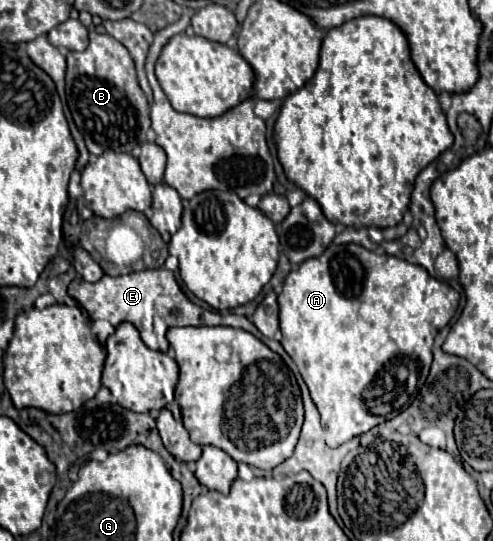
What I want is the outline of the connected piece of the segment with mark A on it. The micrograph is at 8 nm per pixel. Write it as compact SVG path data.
M347 243L327 247L323 255L291 269L283 281L277 303L283 335L281 345L297 363L311 391L311 399L321 413L321 425L327 433L327 445L339 447L351 437L393 419L415 399L417 389L429 375L433 339L455 315L459 293L447 281L431 277L421 265Z

